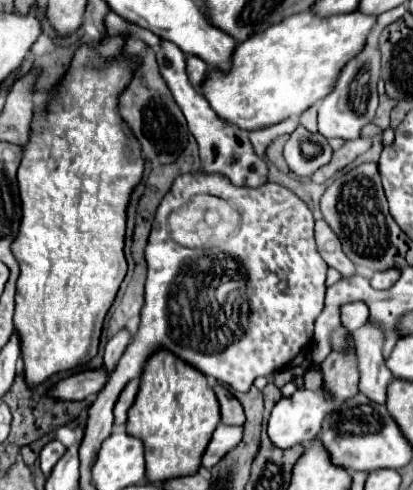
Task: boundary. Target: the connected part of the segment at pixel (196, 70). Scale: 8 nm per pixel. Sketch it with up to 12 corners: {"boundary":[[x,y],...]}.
{"boundary":[[187,55],[187,75],[195,87],[205,81],[207,67]]}

